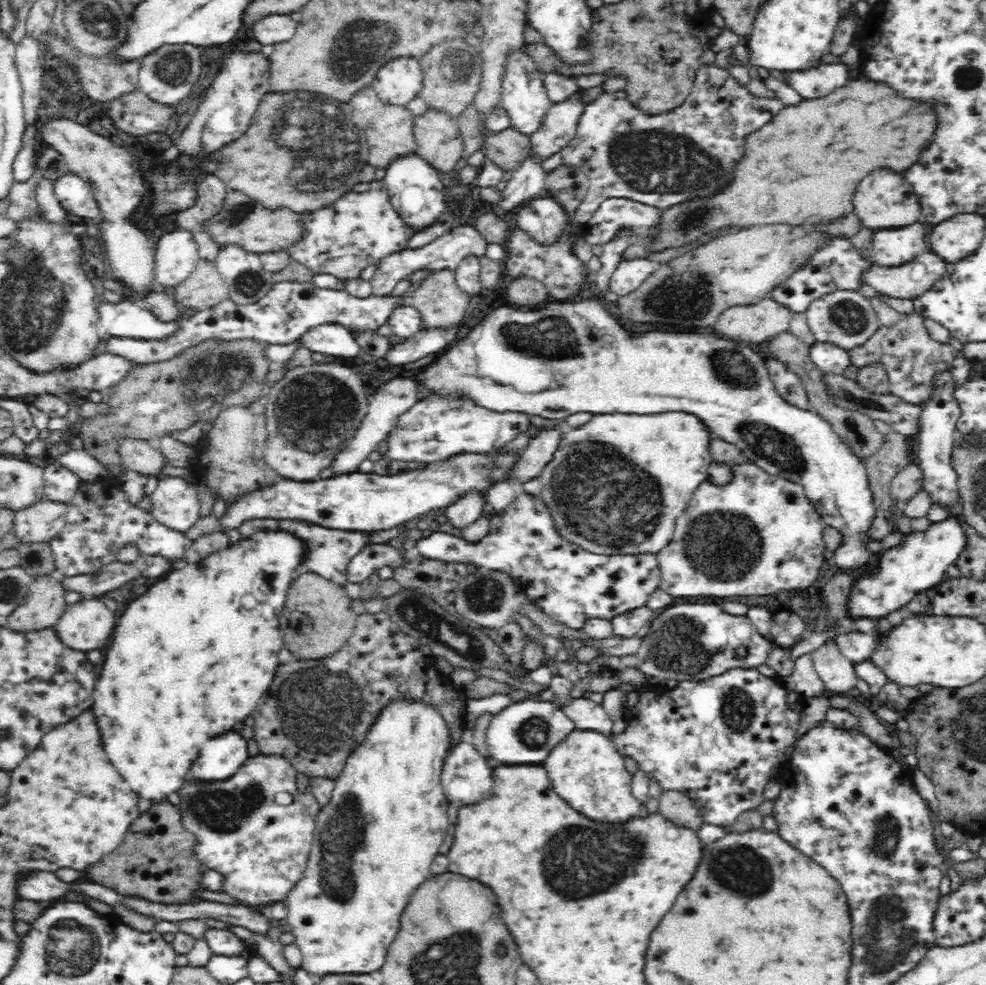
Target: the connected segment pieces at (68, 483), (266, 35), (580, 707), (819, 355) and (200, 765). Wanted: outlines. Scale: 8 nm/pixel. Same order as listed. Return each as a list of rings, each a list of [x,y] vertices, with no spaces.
[[[52,462],[43,469],[43,480],[45,481],[45,499],[64,504],[76,495],[78,484],[81,482],[77,474]]]
[[[270,15],[252,26],[253,36],[258,43],[268,47],[291,41],[297,32],[298,22],[290,15]]]
[[[582,696],[580,698],[564,697],[561,711],[576,724],[580,730],[595,730],[601,734],[612,734],[613,720],[601,704]]]
[[[816,341],[810,347],[809,357],[824,375],[844,375],[846,368],[851,365],[848,351],[832,343]]]
[[[236,732],[212,738],[192,764],[192,778],[202,782],[228,780],[248,758],[248,742]]]

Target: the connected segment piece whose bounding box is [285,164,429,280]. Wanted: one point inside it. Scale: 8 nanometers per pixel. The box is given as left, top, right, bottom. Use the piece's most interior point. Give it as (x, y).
(361, 229)

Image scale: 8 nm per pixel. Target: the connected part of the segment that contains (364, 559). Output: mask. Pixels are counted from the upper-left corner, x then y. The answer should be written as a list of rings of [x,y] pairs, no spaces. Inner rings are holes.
[[[370,543],[349,562],[347,575],[349,582],[361,583],[382,566],[397,569],[404,567],[407,562],[400,548],[393,548],[389,544]]]

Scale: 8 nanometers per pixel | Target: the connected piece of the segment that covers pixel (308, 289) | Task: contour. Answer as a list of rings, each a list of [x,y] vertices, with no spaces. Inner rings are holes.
[[[282,281],[273,283],[268,294],[258,302],[239,305],[231,298],[218,303],[210,310],[196,311],[189,317],[180,318],[180,328],[162,340],[142,340],[128,337],[110,337],[105,345],[106,352],[124,356],[137,364],[157,363],[173,360],[183,350],[206,341],[230,342],[233,340],[254,339],[268,344],[292,344],[306,330],[319,324],[340,324],[351,332],[374,330],[387,324],[387,318],[402,298],[396,296],[368,296],[358,298],[346,291],[321,289],[311,282]]]

